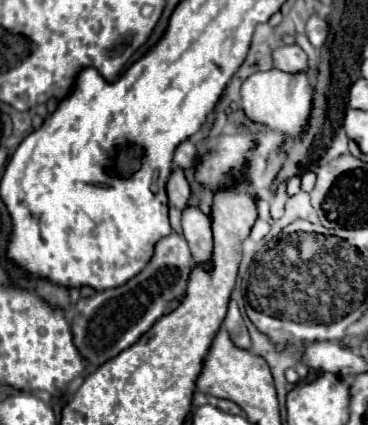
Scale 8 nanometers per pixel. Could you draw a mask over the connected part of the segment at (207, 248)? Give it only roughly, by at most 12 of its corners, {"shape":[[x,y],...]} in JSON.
{"shape":[[197,207],[181,219],[195,265],[211,269],[211,221]]}

